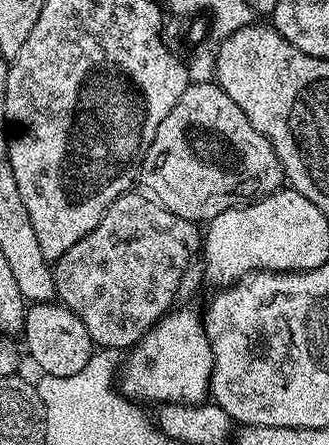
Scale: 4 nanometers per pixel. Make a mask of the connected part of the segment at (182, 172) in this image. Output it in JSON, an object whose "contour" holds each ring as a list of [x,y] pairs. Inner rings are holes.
{"contour":[[[194,80],[187,91],[179,95],[179,103],[175,103],[167,119],[159,123],[159,131],[155,131],[155,139],[151,139],[151,147],[145,152],[139,170],[140,184],[146,185],[144,188],[154,201],[167,211],[194,223],[211,222],[215,215],[248,205],[259,197],[268,197],[283,185],[281,164],[265,134],[255,131],[247,115],[239,111],[221,86],[209,81]]]}

